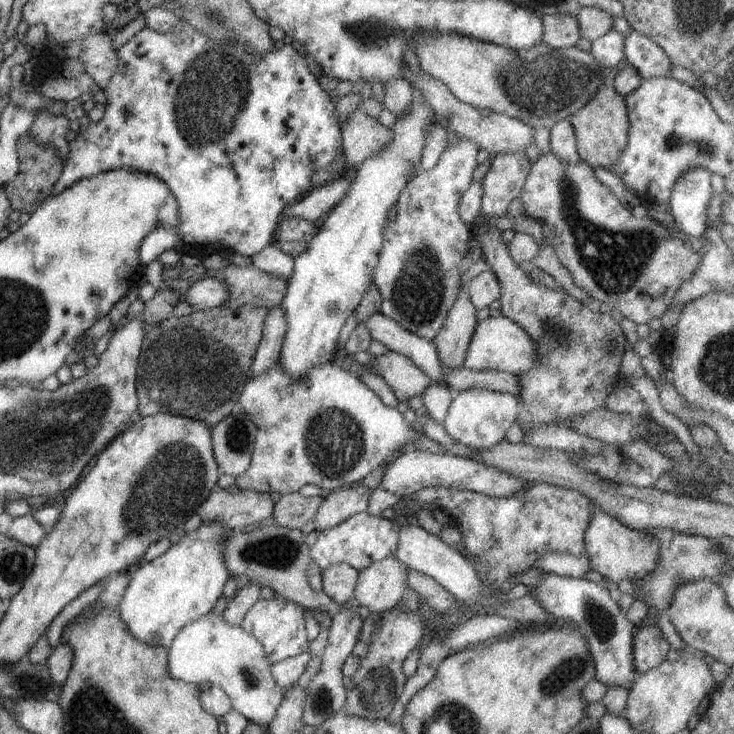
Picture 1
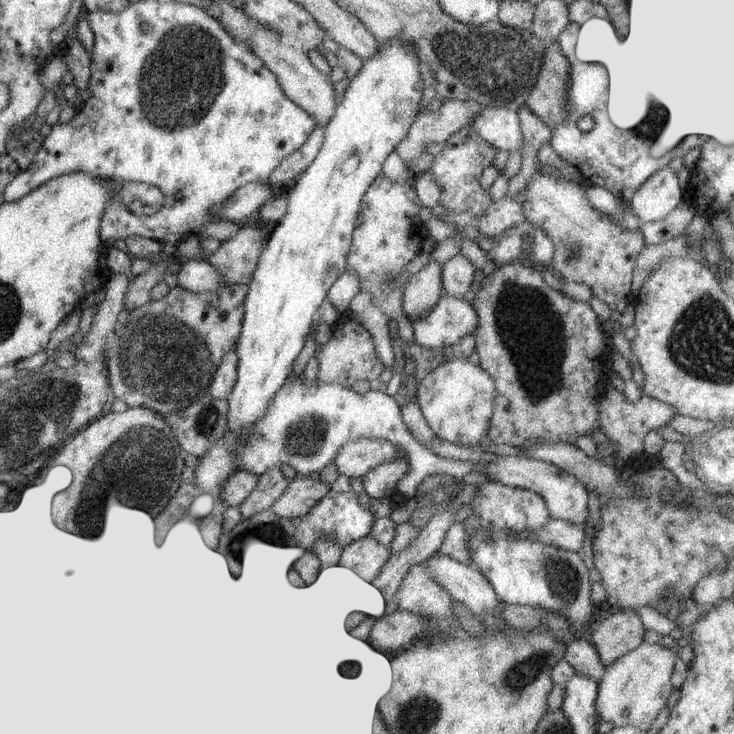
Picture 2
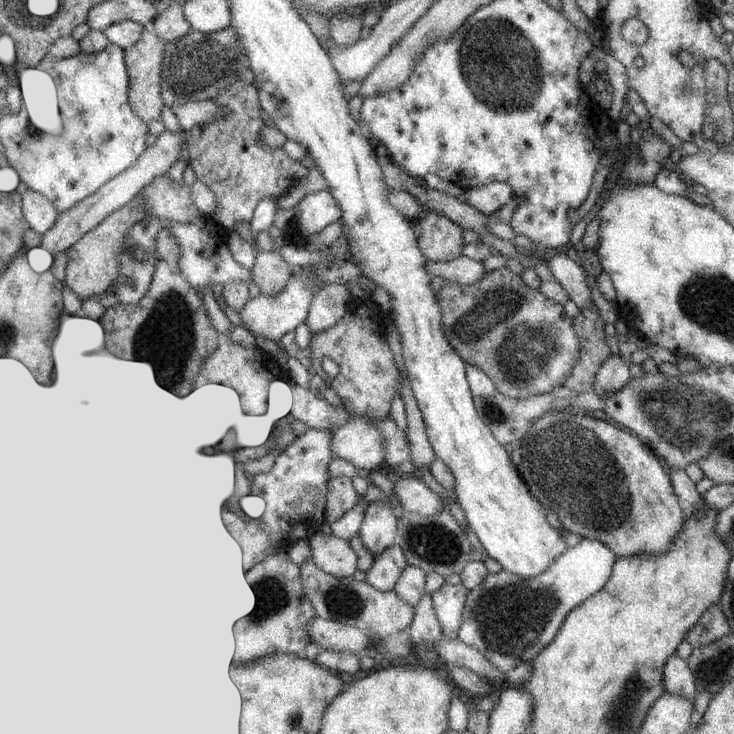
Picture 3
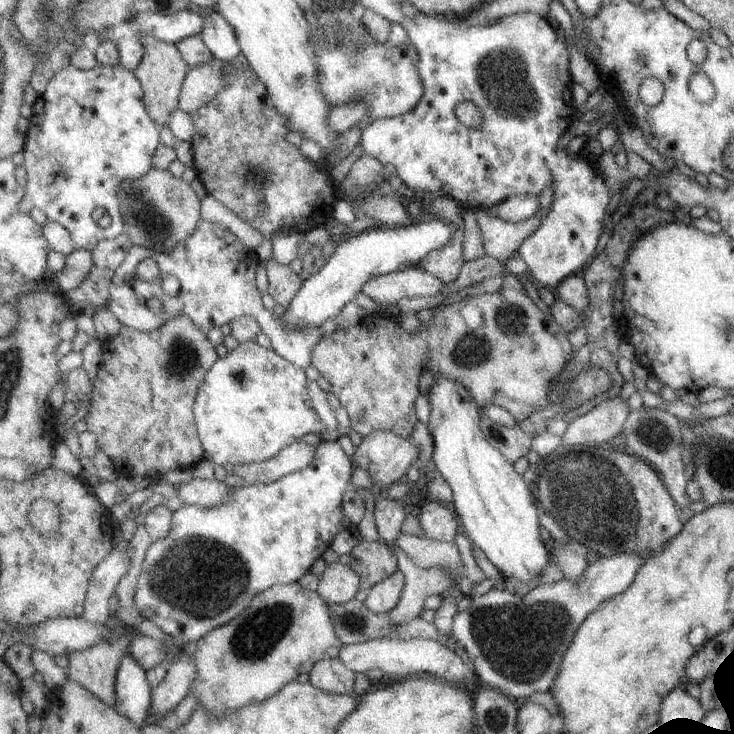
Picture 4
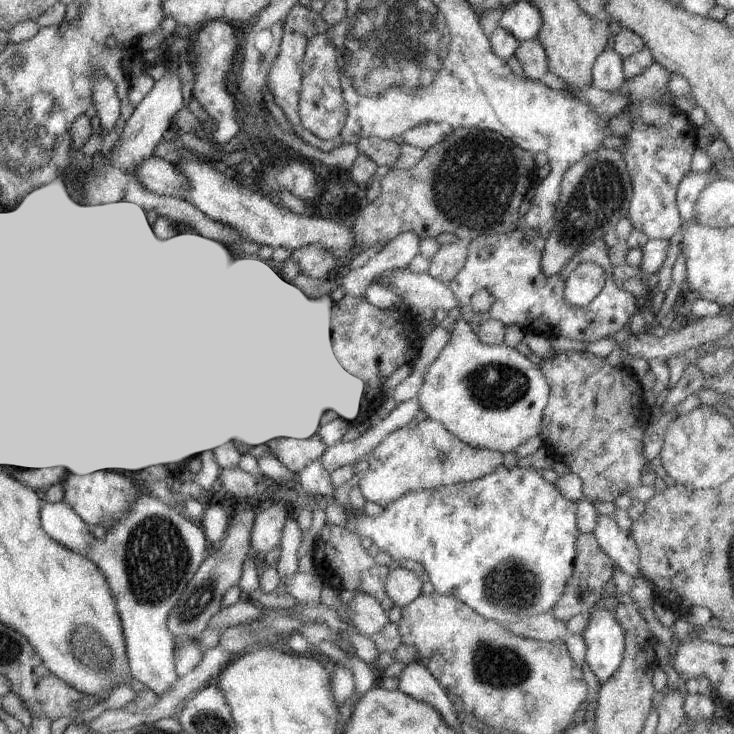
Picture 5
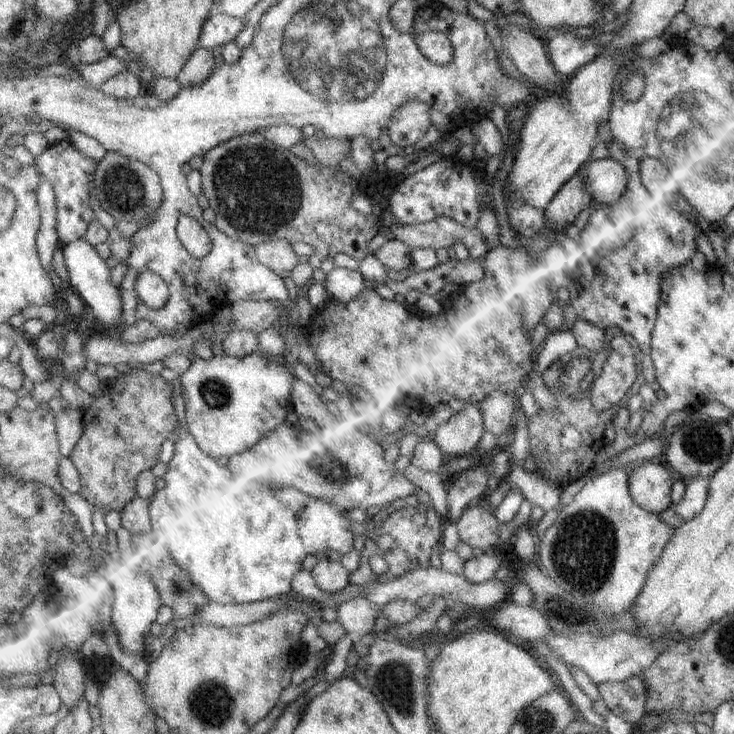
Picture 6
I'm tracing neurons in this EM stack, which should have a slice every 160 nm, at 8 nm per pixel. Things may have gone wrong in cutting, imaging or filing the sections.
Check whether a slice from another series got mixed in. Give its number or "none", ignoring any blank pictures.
none

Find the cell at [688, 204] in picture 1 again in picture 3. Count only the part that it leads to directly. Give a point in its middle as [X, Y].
[41, 215]

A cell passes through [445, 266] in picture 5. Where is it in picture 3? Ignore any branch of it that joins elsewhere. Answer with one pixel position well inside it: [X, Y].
[272, 272]

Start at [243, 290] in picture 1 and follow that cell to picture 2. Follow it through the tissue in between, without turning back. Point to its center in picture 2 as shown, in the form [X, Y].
[235, 259]

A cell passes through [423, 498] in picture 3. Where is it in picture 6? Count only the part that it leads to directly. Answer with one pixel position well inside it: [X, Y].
[478, 528]

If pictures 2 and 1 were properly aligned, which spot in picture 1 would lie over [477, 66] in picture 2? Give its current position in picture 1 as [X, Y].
[513, 84]

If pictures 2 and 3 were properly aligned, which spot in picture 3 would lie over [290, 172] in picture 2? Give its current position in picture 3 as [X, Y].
[398, 168]

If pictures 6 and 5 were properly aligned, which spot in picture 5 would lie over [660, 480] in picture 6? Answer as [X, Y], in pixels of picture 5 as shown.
[79, 484]

